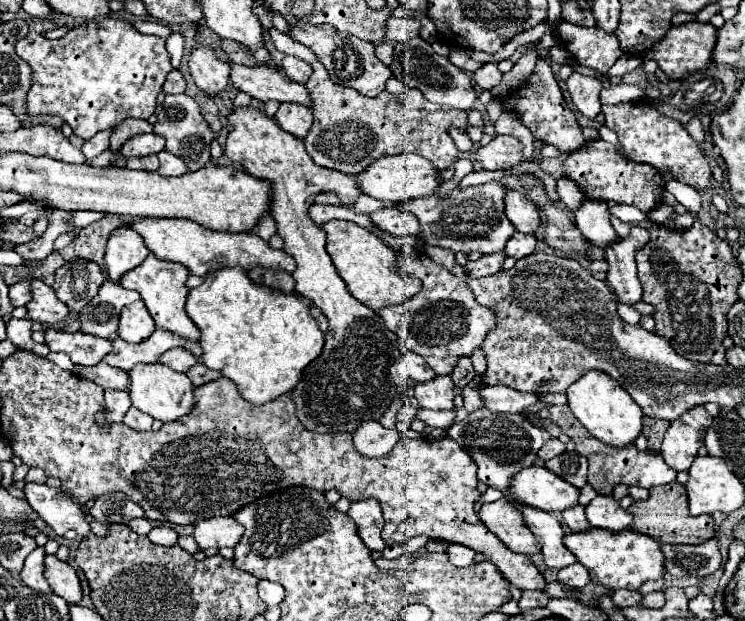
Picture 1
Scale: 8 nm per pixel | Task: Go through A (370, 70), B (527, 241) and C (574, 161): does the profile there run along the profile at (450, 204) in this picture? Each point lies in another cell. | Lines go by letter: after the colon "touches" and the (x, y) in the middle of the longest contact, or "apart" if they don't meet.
A: apart
B: touches (508, 240)
C: apart

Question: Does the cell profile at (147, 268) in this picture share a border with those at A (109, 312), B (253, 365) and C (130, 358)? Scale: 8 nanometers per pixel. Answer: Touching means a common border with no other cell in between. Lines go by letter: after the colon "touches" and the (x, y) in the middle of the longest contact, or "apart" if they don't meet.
A: touches (130, 289)
B: touches (190, 317)
C: touches (177, 333)

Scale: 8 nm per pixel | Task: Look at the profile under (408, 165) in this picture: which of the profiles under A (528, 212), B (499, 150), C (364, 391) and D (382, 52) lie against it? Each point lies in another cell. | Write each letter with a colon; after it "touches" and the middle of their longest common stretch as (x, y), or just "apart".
A: apart
B: apart
C: touches (355, 184)
D: apart

